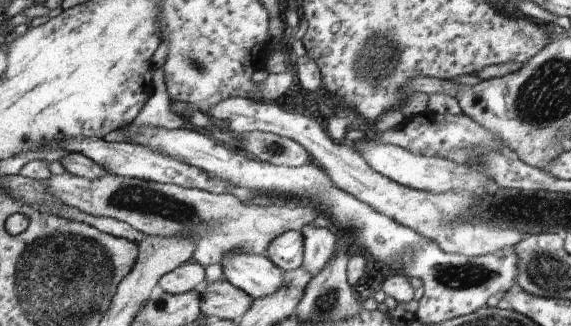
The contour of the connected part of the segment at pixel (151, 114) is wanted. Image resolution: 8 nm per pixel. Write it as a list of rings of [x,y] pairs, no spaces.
[[[156,68],[153,74],[154,91],[145,108],[132,123],[134,128],[140,127],[166,127],[167,129],[179,129],[188,126],[186,118],[176,114],[172,109],[171,94],[167,89],[165,70]]]

